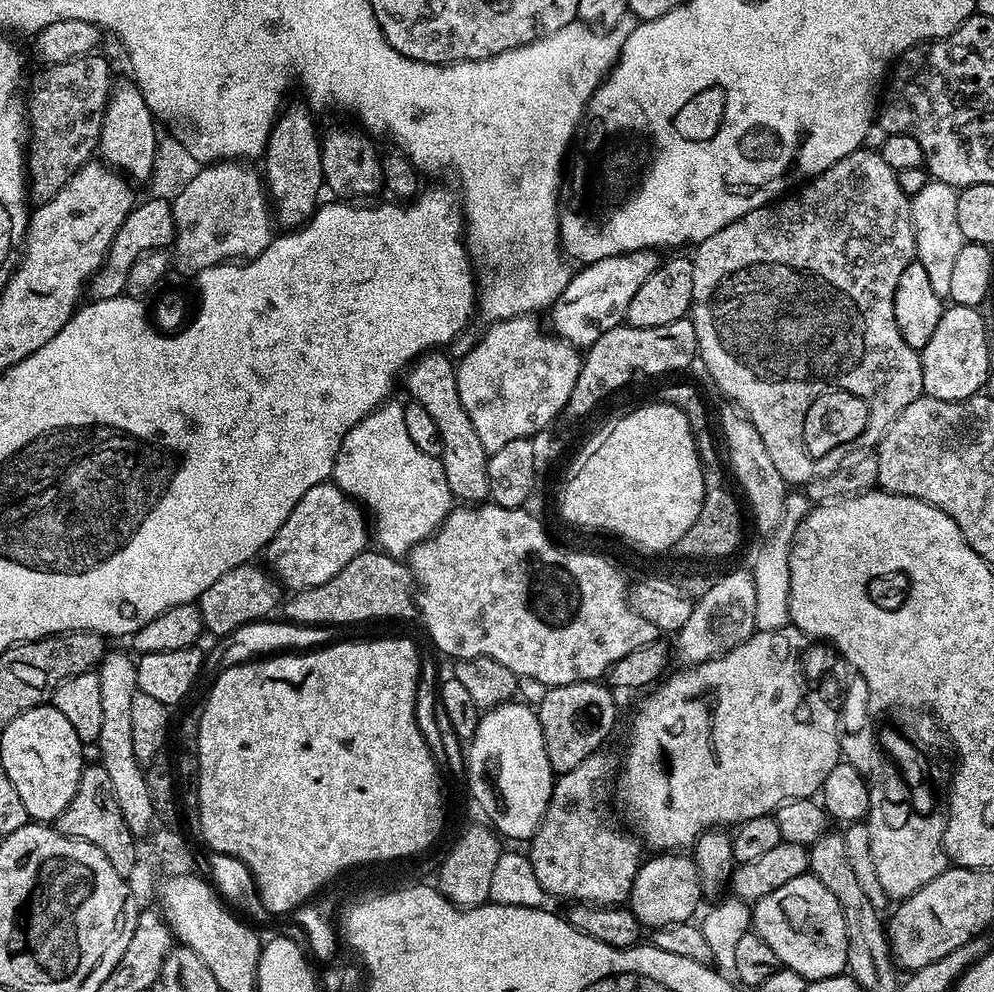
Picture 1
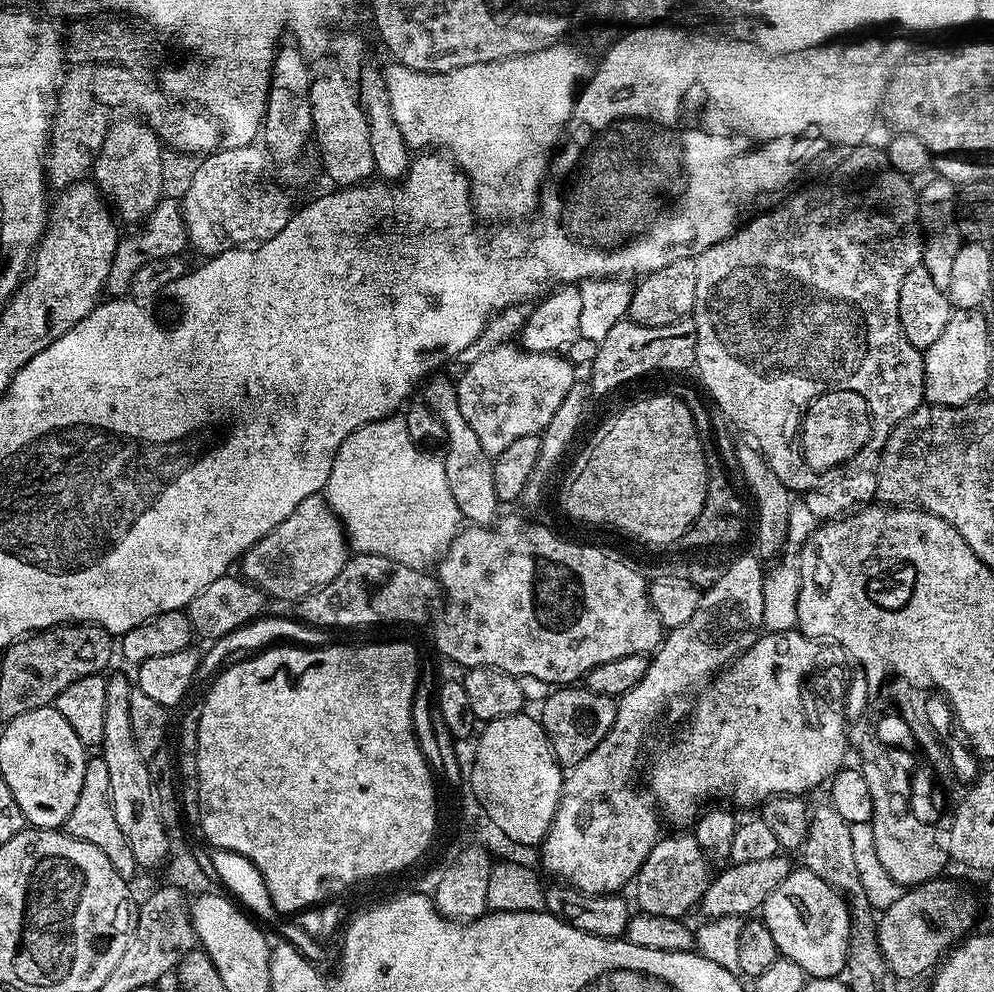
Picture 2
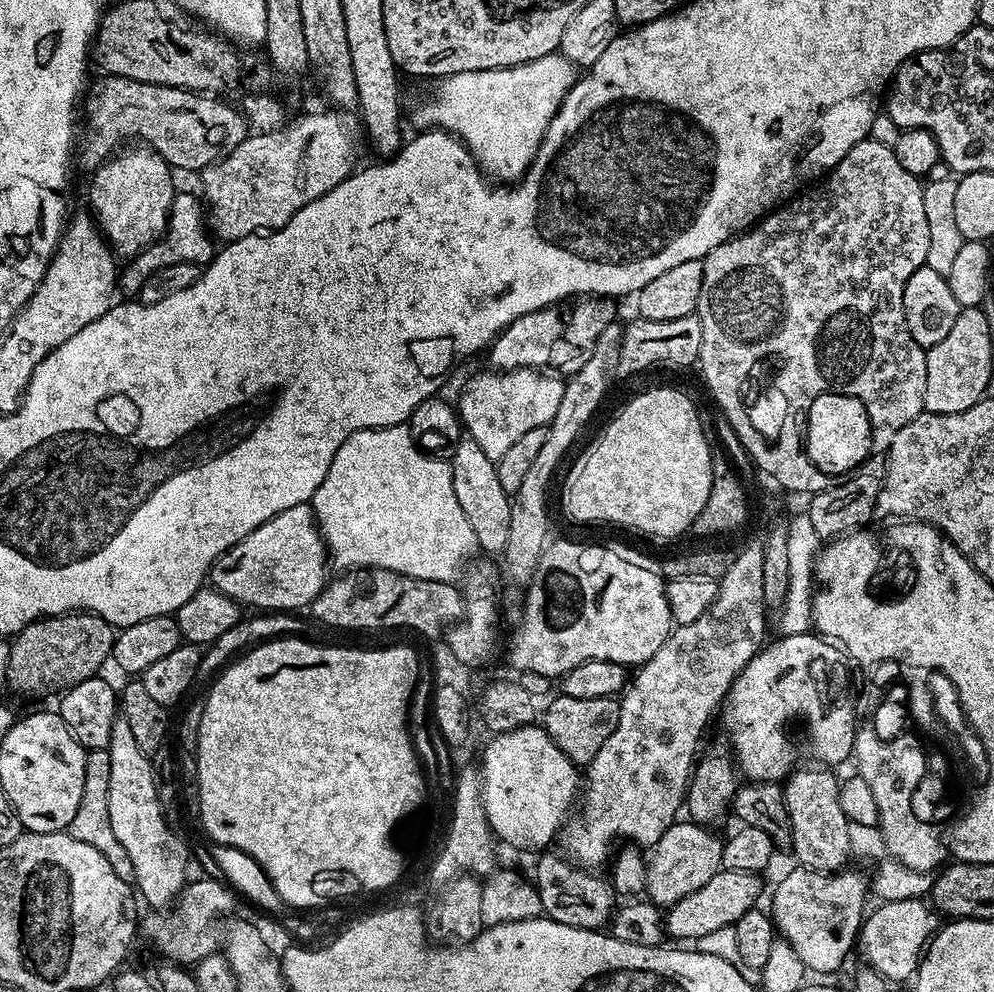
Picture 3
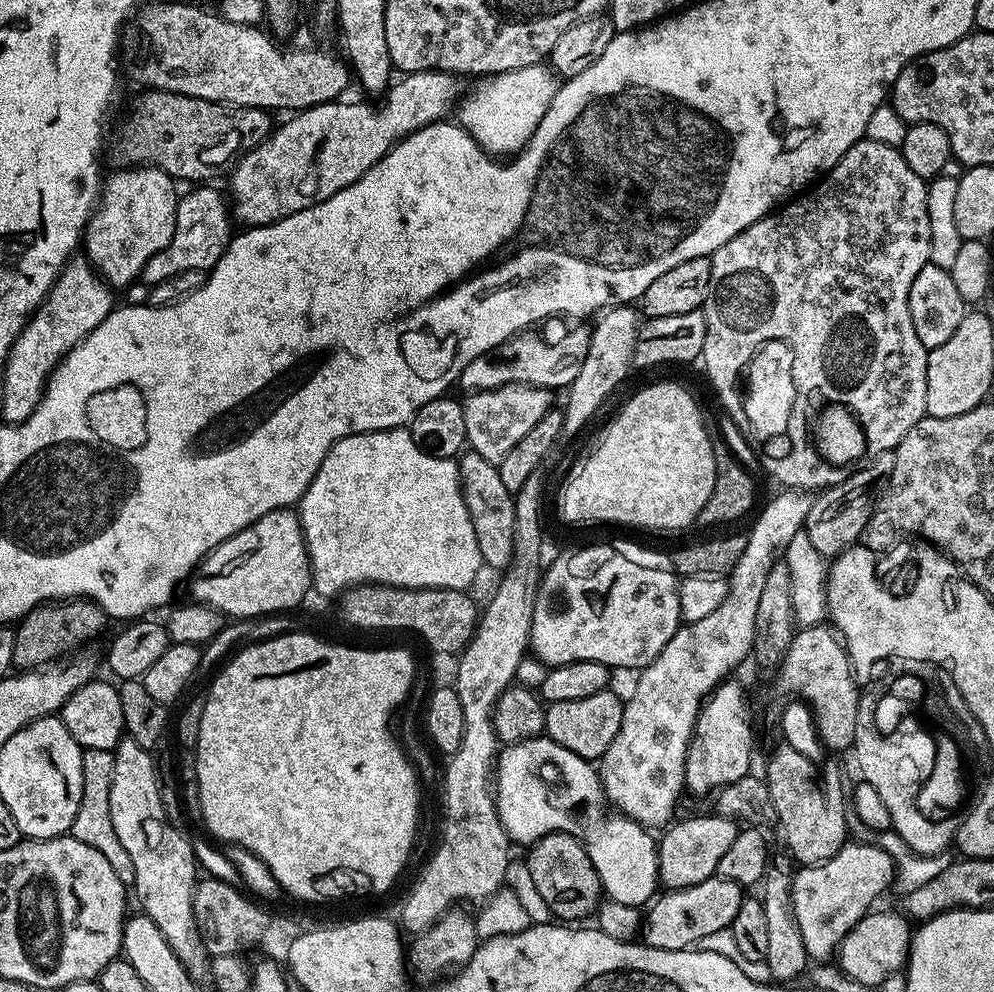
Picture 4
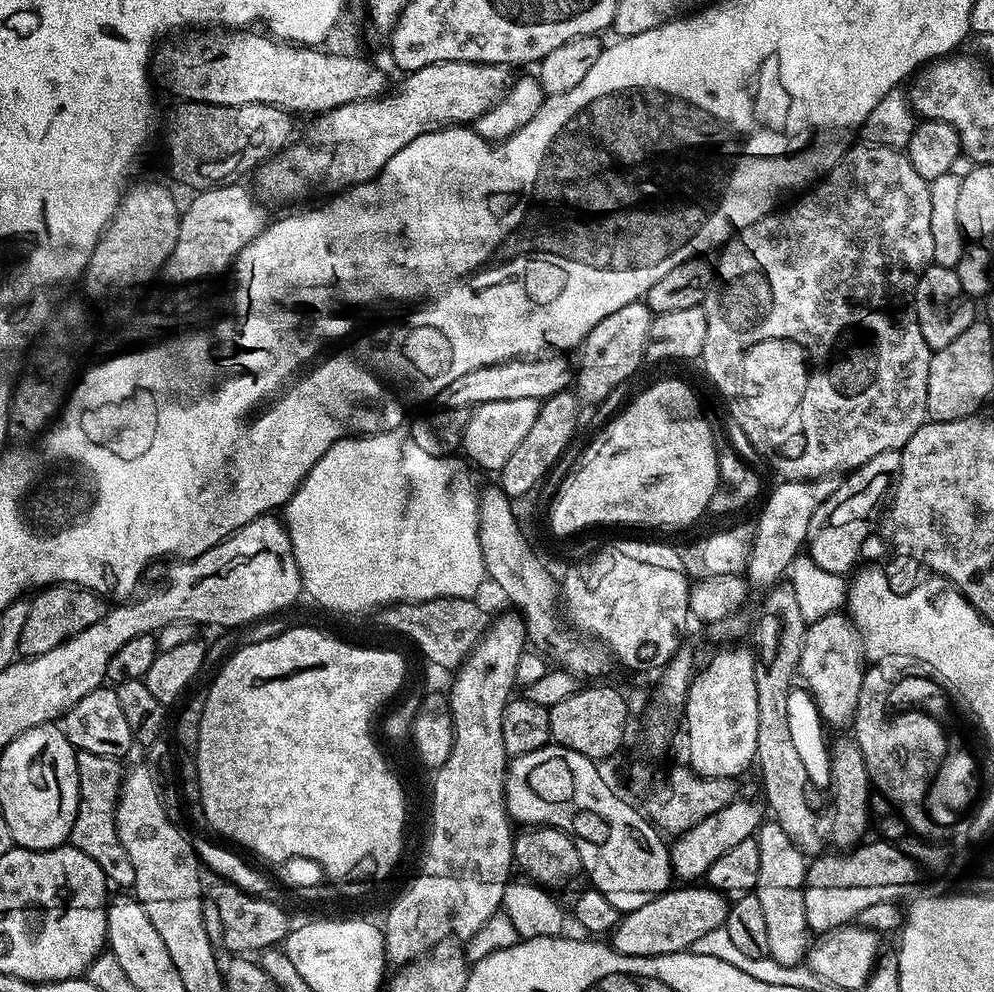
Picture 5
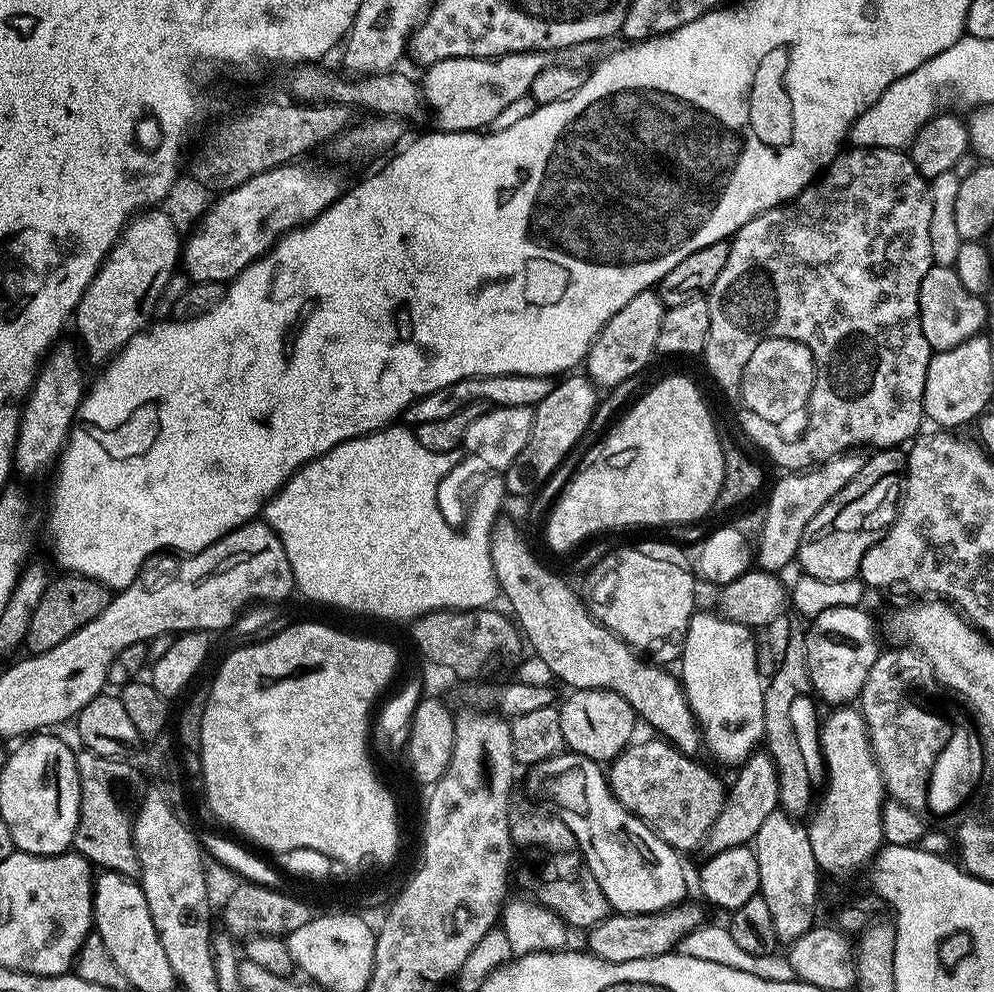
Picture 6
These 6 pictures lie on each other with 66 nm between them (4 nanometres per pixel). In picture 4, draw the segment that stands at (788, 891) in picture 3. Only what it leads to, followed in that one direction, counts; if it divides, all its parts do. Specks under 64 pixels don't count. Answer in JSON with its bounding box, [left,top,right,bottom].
[794,842,894,961]

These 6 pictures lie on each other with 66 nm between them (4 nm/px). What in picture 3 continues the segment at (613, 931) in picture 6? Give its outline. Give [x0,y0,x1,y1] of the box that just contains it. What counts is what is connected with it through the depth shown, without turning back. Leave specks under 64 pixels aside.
[664,869,764,942]

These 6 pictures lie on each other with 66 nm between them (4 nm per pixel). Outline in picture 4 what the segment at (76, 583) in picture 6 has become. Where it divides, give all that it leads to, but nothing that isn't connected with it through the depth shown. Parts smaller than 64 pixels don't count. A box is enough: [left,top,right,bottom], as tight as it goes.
[12,598,110,670]

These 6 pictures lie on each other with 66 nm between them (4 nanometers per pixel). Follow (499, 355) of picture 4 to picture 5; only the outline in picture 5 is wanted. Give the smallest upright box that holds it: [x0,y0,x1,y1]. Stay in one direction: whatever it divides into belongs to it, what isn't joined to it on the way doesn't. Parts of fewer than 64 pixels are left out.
[434,354,574,409]

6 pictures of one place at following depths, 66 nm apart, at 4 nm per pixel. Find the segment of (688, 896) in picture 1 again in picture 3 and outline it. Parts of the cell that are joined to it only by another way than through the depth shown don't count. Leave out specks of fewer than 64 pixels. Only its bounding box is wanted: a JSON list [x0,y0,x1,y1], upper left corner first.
[645,820,723,908]

